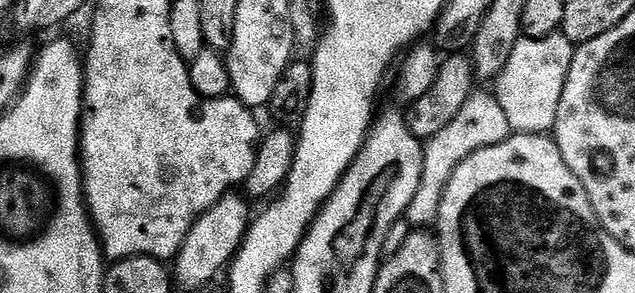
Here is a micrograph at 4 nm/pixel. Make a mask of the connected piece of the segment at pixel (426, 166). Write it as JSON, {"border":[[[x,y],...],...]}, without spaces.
{"border":[[[473,91],[470,98],[466,98],[466,106],[453,118],[443,130],[434,134],[424,144],[424,161],[422,162],[422,182],[418,186],[418,194],[414,194],[414,202],[410,202],[406,219],[413,229],[424,230],[435,225],[436,215],[442,206],[442,194],[454,178],[454,170],[470,158],[478,150],[486,150],[486,146],[498,146],[498,142],[513,135],[510,121],[502,111],[502,106],[491,91]]]}

